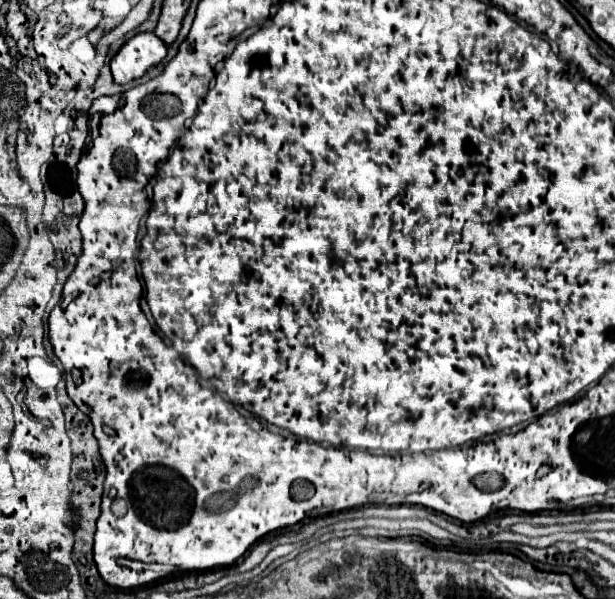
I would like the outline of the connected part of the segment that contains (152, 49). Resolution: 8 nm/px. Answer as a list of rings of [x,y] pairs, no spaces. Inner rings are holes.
[[[142,32],[130,38],[122,50],[112,58],[110,70],[116,84],[128,84],[130,80],[142,78],[152,66],[160,64],[168,48],[152,32]]]

